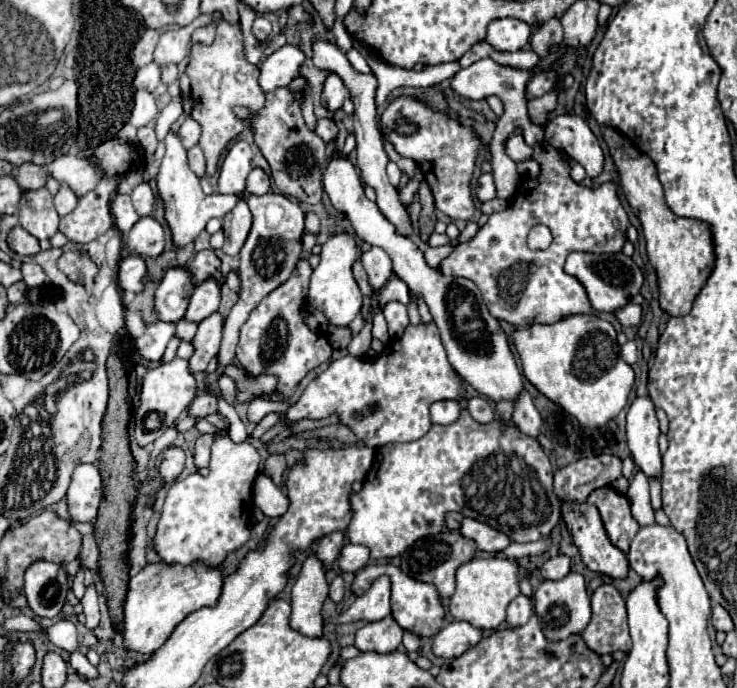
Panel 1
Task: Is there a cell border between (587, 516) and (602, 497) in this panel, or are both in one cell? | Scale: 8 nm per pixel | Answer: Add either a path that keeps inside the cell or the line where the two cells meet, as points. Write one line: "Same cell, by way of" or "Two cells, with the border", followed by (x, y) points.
Two cells, with the border (586, 503), (597, 507), (611, 544), (627, 555)

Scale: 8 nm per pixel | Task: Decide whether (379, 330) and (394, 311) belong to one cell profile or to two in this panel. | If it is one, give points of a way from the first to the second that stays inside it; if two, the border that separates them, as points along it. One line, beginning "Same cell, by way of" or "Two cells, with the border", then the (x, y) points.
Two cells, with the border (382, 312), (388, 324), (388, 333), (391, 337), (391, 341)

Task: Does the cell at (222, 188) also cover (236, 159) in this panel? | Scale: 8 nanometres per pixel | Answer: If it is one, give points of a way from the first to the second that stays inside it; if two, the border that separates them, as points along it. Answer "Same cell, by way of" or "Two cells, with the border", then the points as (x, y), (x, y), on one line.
Same cell, by way of (229, 174)

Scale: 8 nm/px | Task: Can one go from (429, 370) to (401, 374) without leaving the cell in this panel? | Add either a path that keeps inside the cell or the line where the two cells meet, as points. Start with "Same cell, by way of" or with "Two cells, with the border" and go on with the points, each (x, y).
Same cell, by way of (415, 371)

